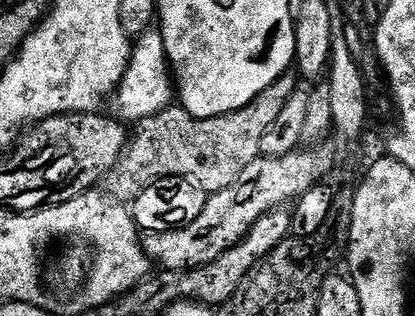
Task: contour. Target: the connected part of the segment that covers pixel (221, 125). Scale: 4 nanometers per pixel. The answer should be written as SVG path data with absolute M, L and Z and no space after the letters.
M288 70L281 78L277 78L277 82L273 82L273 86L265 86L265 90L261 90L261 94L257 94L257 98L253 98L253 102L249 102L241 110L233 110L224 116L198 120L196 116L189 115L182 106L172 106L161 110L156 116L145 118L141 121L140 128L143 129L136 136L134 133L133 139L125 149L126 154L109 173L112 190L120 192L121 195L128 196L128 198L134 198L151 181L164 176L176 176L187 180L208 194L233 186L237 182L237 178L241 178L245 166L249 166L254 160L259 159L261 137L265 135L265 130L269 130L273 121L279 117L285 102L289 102L291 95L296 92L295 80L297 81L296 73Z

